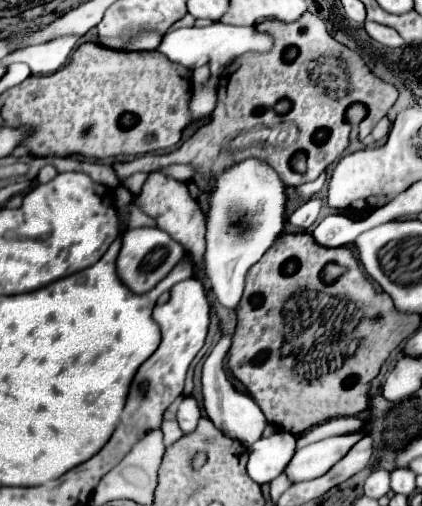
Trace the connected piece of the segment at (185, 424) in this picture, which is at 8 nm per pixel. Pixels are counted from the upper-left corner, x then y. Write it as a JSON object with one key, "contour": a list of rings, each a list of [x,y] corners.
{"contour":[[[192,397],[182,399],[180,407],[178,407],[178,425],[184,433],[192,433],[196,429],[196,423],[200,419],[200,407]]]}

